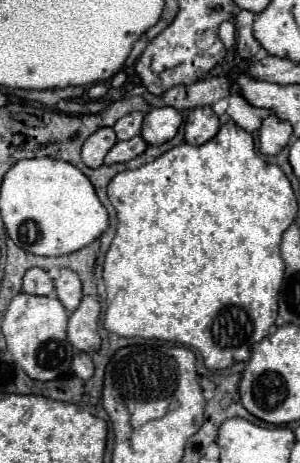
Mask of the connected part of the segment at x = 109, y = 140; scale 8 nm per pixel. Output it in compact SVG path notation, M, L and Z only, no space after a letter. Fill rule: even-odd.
M101 127L99 131L95 131L81 149L81 157L85 161L87 167L101 167L105 155L109 153L109 149L117 143L115 131L111 127Z

